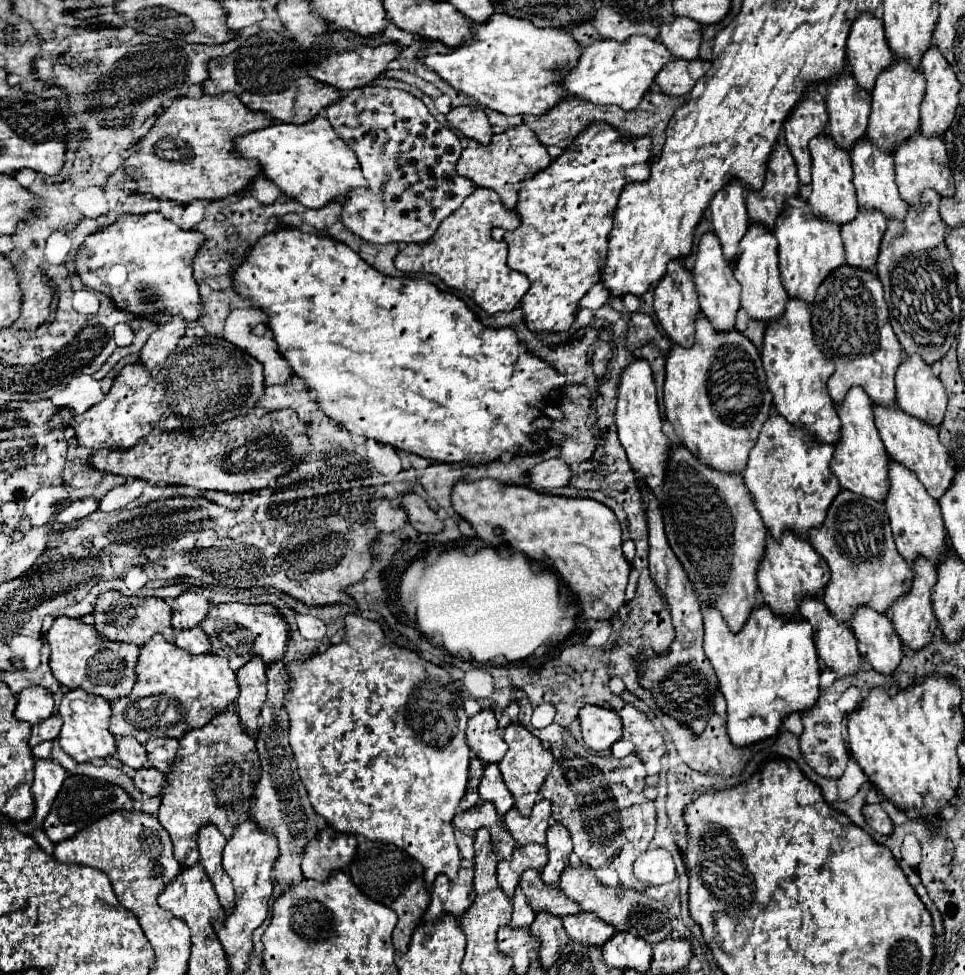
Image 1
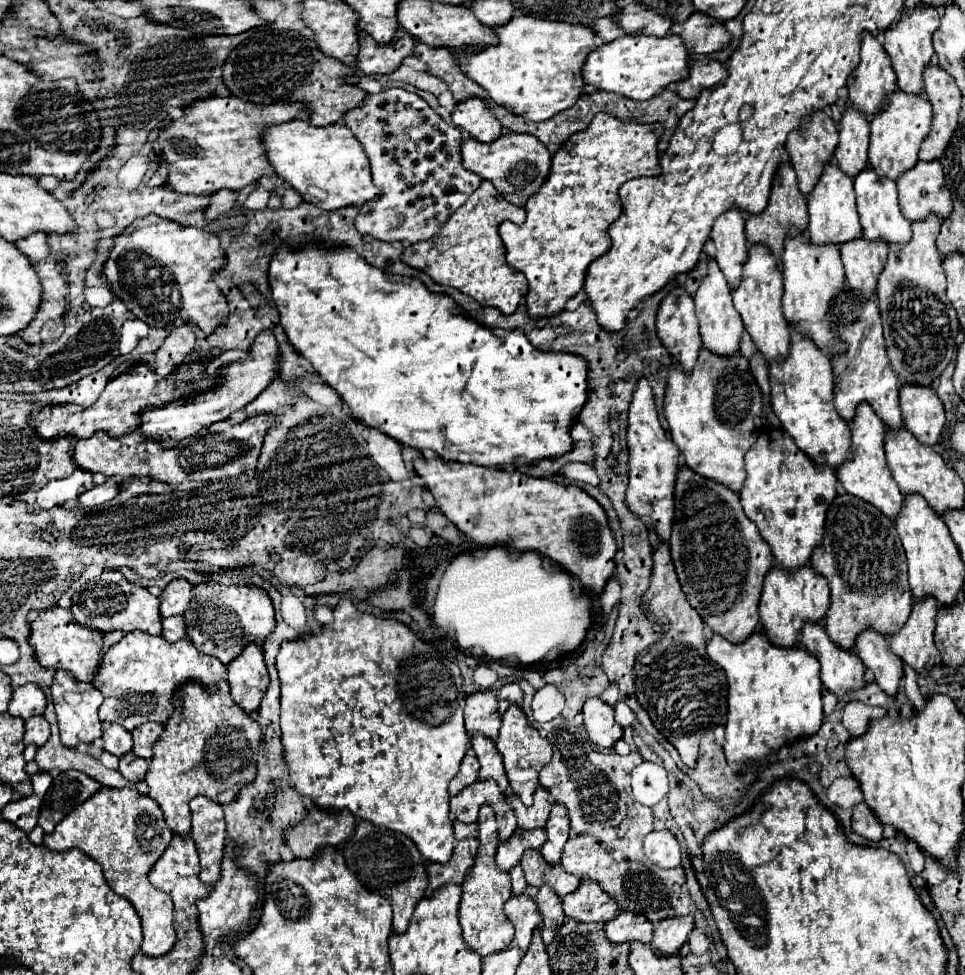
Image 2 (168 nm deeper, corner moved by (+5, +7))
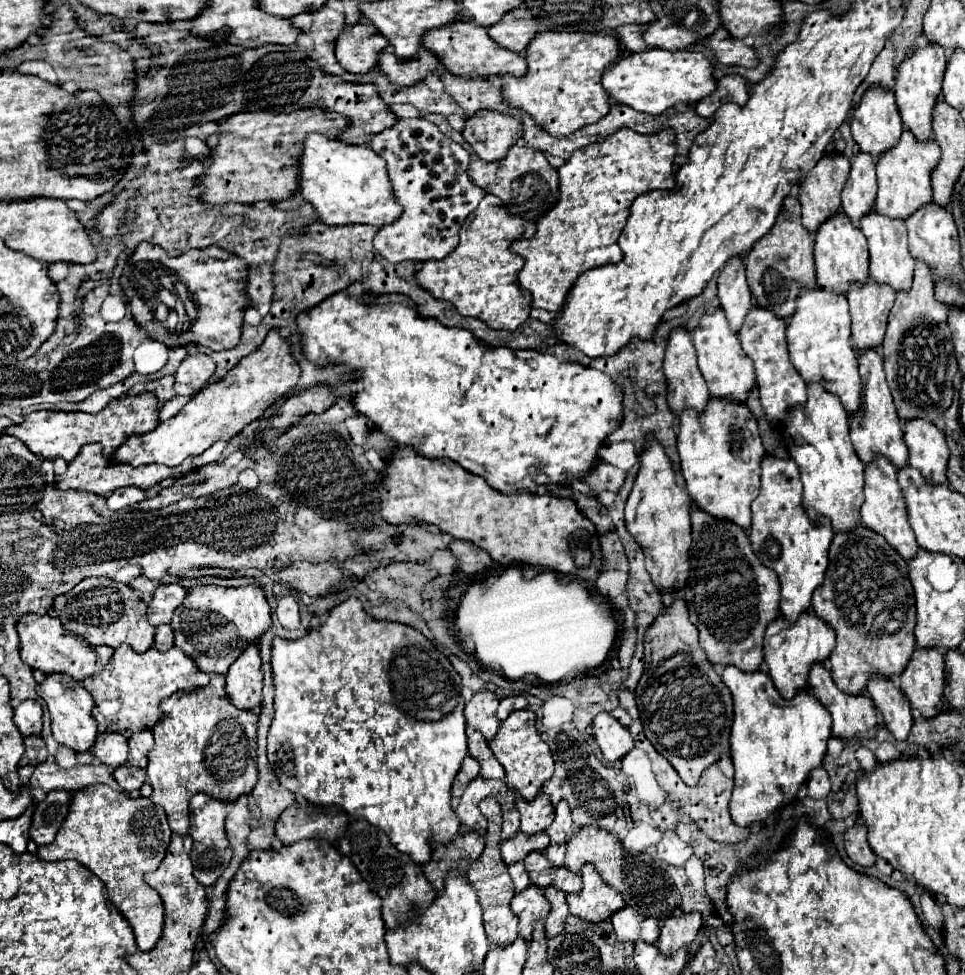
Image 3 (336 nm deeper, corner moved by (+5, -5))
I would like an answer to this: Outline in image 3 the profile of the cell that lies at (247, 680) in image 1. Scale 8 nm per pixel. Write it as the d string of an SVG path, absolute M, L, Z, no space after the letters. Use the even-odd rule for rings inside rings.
M254 643L230 665L226 673L226 689L230 699L240 709L258 709L262 703L262 671L260 653Z

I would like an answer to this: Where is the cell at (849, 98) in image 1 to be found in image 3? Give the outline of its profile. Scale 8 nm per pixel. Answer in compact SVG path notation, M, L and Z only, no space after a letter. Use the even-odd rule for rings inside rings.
M858 153L852 161L852 171L842 191L842 211L850 217L854 227L860 229L862 215L874 209L878 183L874 159L866 153Z

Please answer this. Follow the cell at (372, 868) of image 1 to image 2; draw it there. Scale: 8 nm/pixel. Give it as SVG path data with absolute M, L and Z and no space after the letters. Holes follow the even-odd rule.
M358 821L354 835L344 843L342 855L346 859L348 869L358 877L360 883L364 883L368 891L378 893L392 903L392 911L394 911L392 931L396 935L404 933L408 929L414 907L424 897L426 887L428 887L426 863L416 843L404 837L402 833L390 831L386 827L374 827L368 821Z

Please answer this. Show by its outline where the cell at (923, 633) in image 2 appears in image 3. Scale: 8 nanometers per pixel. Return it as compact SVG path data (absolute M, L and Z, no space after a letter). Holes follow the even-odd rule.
M916 649L906 671L900 675L900 689L924 719L944 709L944 657L936 649Z

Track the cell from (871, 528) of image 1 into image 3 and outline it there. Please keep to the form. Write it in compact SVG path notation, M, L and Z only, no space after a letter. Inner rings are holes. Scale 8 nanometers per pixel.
M866 527L834 535L826 579L814 593L812 609L836 631L838 643L828 667L840 691L860 695L872 675L892 679L906 669L916 649L914 591L906 561L882 535Z

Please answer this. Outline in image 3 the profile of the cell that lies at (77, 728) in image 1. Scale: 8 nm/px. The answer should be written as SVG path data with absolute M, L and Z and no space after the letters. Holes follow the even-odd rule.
M52 673L46 675L46 679L42 683L38 683L36 693L44 699L48 711L50 711L50 719L52 719L52 735L60 745L66 745L74 751L90 751L94 741L96 741L96 721L92 719L90 711L92 711L92 695L82 687L80 681L70 679L70 675L60 675L60 673Z

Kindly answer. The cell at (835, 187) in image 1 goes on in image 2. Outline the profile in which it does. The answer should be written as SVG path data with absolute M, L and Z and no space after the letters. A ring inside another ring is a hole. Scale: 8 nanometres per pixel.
M824 163L822 175L812 189L812 193L806 197L808 199L808 237L812 243L844 243L850 239L856 239L862 235L862 225L858 221L856 213L856 203L854 203L854 187L852 187L852 177L846 175L836 163Z

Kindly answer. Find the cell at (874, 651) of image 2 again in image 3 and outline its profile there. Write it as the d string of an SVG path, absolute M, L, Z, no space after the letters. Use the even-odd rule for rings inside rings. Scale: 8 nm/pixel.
M878 675L868 681L868 695L874 701L874 707L882 713L886 727L898 741L906 741L910 735L910 727L914 723L912 709L898 689L898 685L890 679L882 679Z

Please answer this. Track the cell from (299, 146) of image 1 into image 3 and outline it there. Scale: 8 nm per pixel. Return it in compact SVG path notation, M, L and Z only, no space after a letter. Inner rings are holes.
M312 133L304 141L304 155L300 159L300 193L308 203L314 205L316 213L326 225L366 223L382 227L386 223L394 223L394 219L402 215L402 205L398 205L390 187L386 161L366 145L348 145L338 139L328 139L320 133Z

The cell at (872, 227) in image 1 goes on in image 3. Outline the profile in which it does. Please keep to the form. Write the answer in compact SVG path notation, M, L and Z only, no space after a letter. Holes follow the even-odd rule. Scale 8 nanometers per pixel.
M870 279L866 285L852 285L848 291L848 303L850 303L850 317L852 317L852 347L856 351L868 351L878 349L884 341L888 313L894 307L896 293L888 285L878 285L874 279Z

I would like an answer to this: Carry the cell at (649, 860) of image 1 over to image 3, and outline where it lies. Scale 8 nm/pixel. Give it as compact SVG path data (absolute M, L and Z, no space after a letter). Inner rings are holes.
M666 831L660 843L656 845L656 849L658 849L660 859L664 859L670 865L678 865L678 867L682 867L692 857L692 847L686 841L682 841L676 835L676 831Z

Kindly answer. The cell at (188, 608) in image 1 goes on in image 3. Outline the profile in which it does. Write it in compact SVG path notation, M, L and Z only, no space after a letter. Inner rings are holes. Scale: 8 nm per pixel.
M178 583L160 585L152 593L152 601L148 603L148 623L158 627L162 623L170 623L174 609L182 605L186 597L186 589Z

